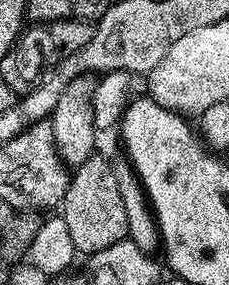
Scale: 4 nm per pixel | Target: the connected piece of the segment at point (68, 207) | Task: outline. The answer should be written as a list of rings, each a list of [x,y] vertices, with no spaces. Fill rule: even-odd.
[[[95,155],[80,163],[72,173],[70,186],[60,206],[60,215],[64,223],[68,223],[68,231],[72,235],[72,243],[79,254],[89,255],[96,251],[104,251],[104,247],[112,247],[112,243],[127,240],[128,220],[124,213],[124,202],[120,197],[120,186],[117,183],[115,166],[106,157]]]

